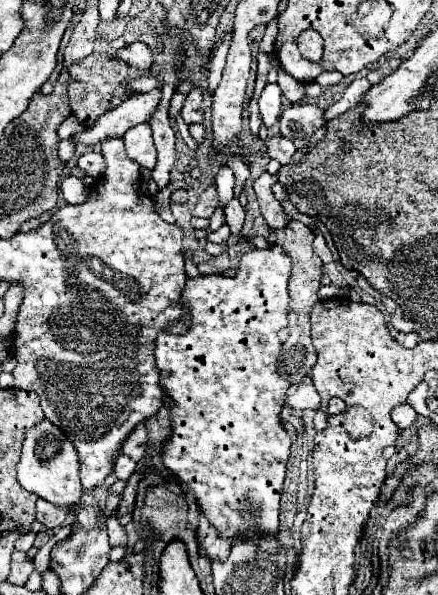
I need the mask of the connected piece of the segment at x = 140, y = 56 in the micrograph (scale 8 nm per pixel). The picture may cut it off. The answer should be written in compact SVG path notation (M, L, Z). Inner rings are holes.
M135 41L135 43L119 49L117 59L131 65L131 67L137 67L139 71L147 71L151 67L151 63L153 63L151 49L141 41Z

